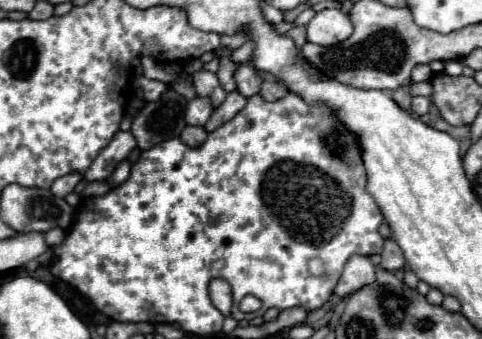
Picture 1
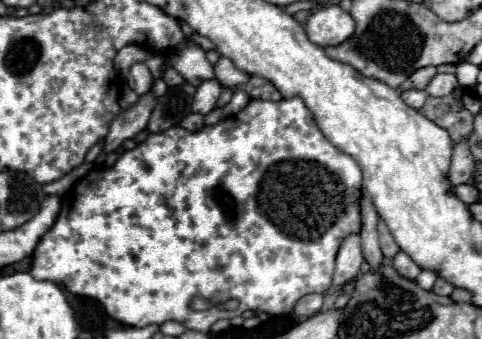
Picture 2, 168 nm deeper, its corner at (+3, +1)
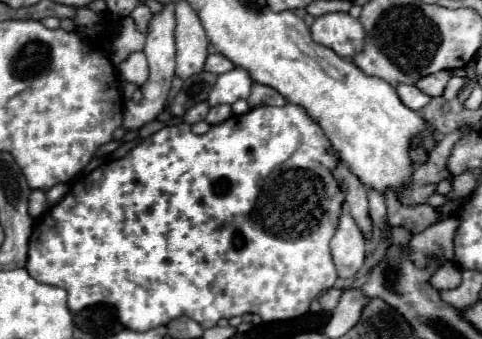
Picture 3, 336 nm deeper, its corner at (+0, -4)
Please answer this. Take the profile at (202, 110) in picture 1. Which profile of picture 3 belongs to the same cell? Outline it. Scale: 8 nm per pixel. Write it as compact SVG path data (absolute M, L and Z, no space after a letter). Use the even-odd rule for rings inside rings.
M233 69L231 73L225 73L223 77L217 77L217 83L213 85L207 103L209 107L221 105L221 103L235 103L239 99L247 99L251 93L251 77L243 69Z

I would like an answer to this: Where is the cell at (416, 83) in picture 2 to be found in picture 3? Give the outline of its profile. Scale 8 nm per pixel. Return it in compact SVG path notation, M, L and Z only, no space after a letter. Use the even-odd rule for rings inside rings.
M451 71L433 73L433 75L427 75L427 77L419 79L415 85L417 85L423 93L427 93L427 95L435 97L435 95L441 95L441 93L443 93L443 89L445 89L445 85L447 85L449 77L451 77Z

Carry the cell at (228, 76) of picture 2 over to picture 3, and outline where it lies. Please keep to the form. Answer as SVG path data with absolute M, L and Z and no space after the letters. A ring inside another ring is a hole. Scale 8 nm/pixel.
M219 53L209 55L209 57L207 57L207 61L205 61L205 71L215 73L215 75L229 73L231 69L235 69L235 65L233 65L227 57L223 57L223 55L219 55Z

